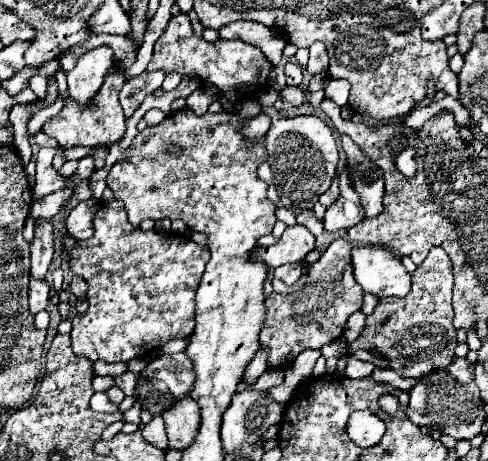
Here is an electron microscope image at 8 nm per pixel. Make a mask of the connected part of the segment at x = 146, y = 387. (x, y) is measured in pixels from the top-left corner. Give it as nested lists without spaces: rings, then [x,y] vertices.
[[[179,352],[179,354],[161,354],[155,360],[151,360],[145,366],[145,370],[137,376],[135,400],[141,404],[143,410],[149,410],[151,414],[163,414],[177,400],[181,400],[181,398],[191,394],[193,380],[195,380],[193,362],[189,360],[189,356],[185,352]]]

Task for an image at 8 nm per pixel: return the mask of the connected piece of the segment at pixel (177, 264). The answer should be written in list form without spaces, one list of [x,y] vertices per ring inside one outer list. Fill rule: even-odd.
[[[119,200],[101,204],[93,218],[95,234],[89,240],[77,242],[69,268],[73,274],[83,276],[89,284],[87,314],[71,320],[71,348],[73,354],[85,356],[91,362],[127,362],[135,356],[145,356],[161,348],[161,344],[173,338],[187,338],[195,328],[195,292],[201,282],[201,274],[209,260],[209,250],[195,244],[187,236],[173,232],[143,232],[129,224],[127,212]]]

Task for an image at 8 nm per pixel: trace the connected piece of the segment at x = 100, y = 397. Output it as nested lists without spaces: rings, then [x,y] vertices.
[[[95,392],[95,394],[93,394],[93,398],[91,398],[91,408],[93,408],[95,412],[103,412],[103,414],[113,414],[113,412],[117,410],[117,406],[107,400],[105,392]]]

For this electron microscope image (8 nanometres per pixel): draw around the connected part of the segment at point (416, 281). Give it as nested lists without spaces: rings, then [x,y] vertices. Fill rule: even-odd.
[[[431,248],[427,258],[413,272],[413,288],[405,298],[383,298],[375,312],[367,316],[367,324],[359,338],[349,344],[349,354],[357,360],[391,368],[401,376],[421,380],[437,368],[451,364],[457,346],[457,330],[453,328],[451,306],[451,260],[443,248]]]

